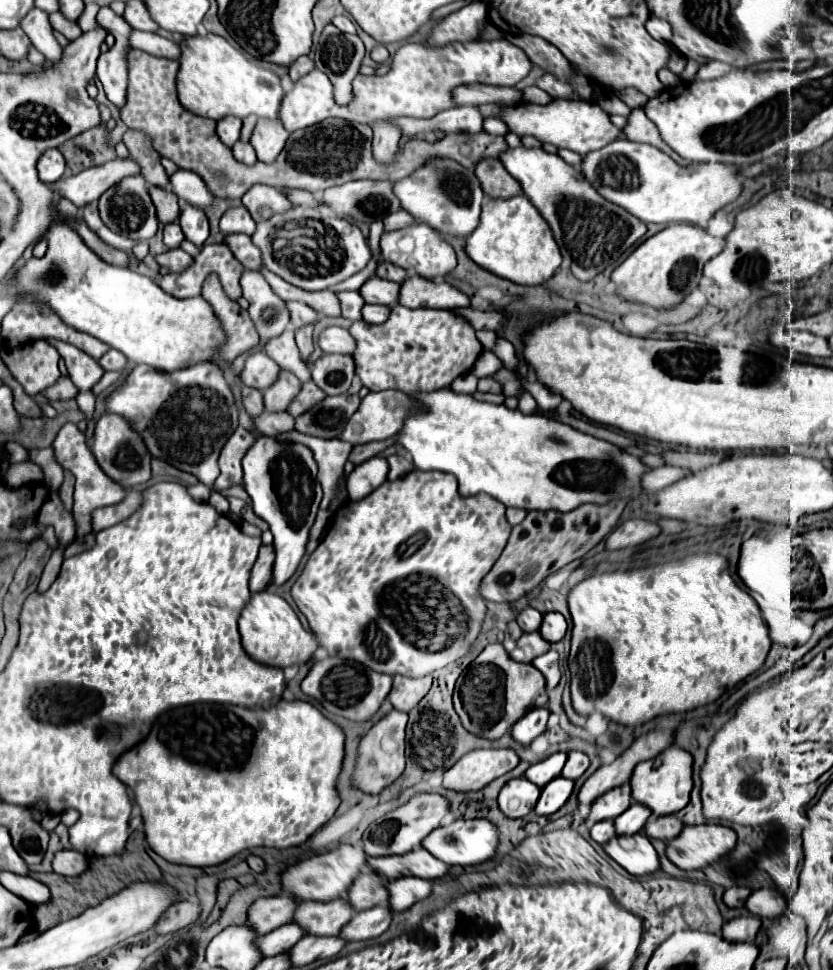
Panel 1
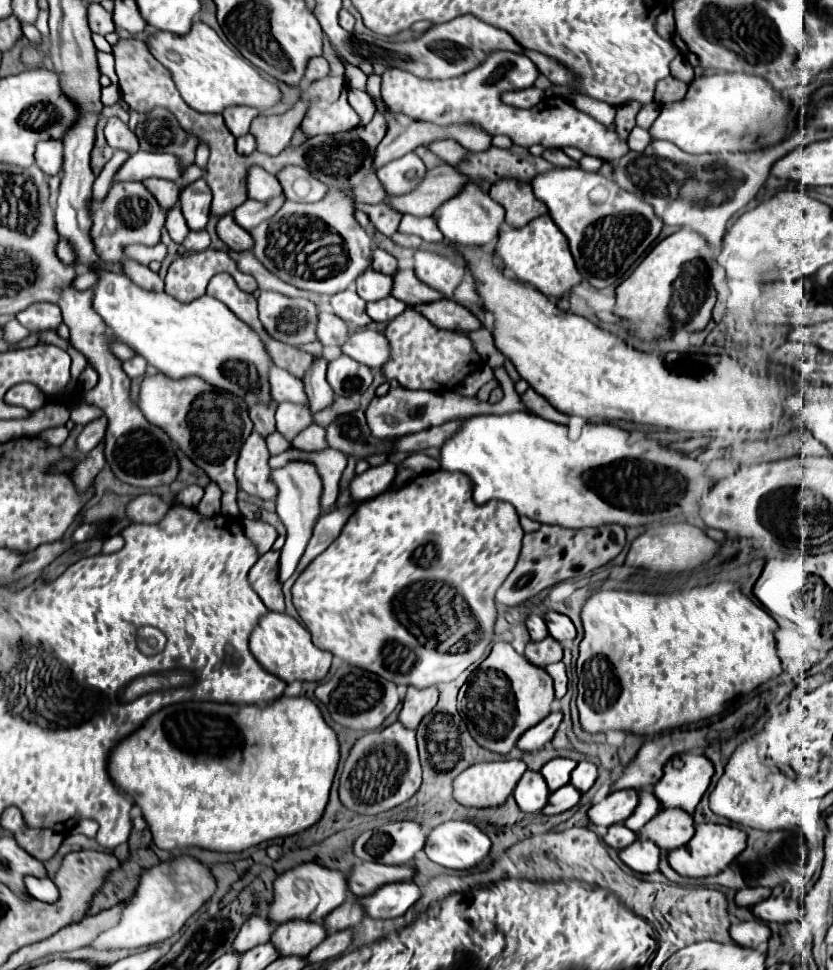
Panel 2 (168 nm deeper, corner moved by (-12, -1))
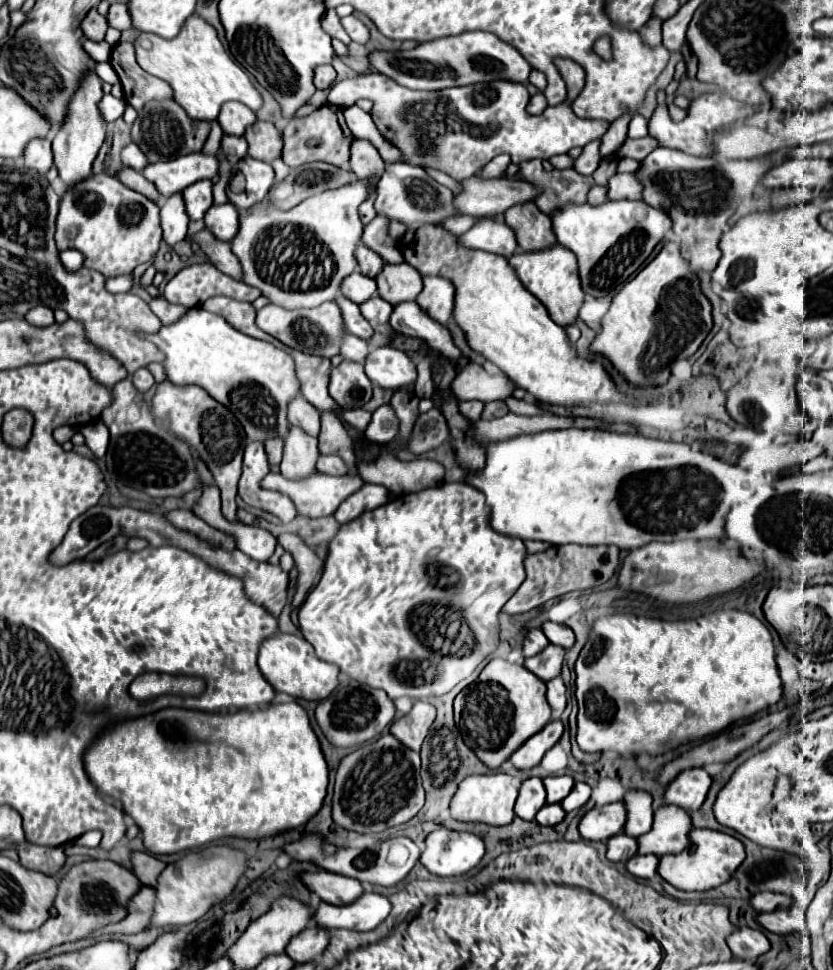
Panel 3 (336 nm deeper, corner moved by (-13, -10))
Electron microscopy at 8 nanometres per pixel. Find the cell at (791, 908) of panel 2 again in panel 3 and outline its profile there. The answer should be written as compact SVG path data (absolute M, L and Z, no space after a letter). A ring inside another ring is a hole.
M775 910L775 912L763 912L759 914L757 922L775 934L791 934L791 932L803 932L805 930L805 912L801 910Z

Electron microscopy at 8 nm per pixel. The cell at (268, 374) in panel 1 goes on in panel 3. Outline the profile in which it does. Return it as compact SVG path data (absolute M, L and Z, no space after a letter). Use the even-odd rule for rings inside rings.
M297 396L289 402L289 422L303 428L311 436L317 436L321 426L321 412L313 408L303 396Z

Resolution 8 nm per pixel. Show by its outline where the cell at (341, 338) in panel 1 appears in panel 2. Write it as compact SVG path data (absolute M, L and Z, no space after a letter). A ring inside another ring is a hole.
M362 329L362 331L348 335L346 343L342 345L342 353L374 369L388 361L390 347L388 347L388 339L382 333Z

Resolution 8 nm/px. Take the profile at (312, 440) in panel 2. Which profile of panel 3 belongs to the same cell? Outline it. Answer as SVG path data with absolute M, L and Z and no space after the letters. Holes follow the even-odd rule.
M319 456L319 462L317 462L317 470L323 472L323 474L333 474L333 476L345 476L349 472L349 466L343 464L341 458L337 456Z

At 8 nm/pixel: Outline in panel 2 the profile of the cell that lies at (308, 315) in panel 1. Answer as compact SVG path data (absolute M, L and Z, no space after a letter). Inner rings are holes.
M320 311L316 337L322 345L342 345L348 337L348 325L332 311Z

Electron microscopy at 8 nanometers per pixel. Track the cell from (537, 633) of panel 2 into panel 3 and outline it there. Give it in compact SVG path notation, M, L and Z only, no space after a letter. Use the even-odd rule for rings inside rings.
M529 630L527 638L523 642L523 656L531 658L531 656L539 654L547 644L549 644L549 640L543 636L541 630Z

